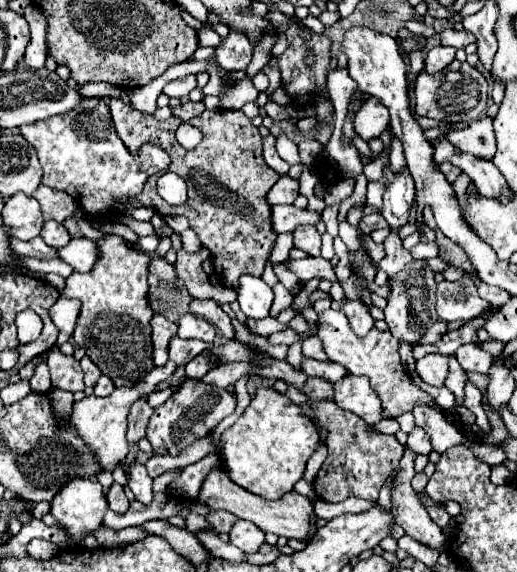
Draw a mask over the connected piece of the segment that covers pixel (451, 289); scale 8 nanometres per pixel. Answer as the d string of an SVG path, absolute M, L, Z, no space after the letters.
M471 278L437 284L437 314L441 320L467 322L489 310L489 304L477 294Z

